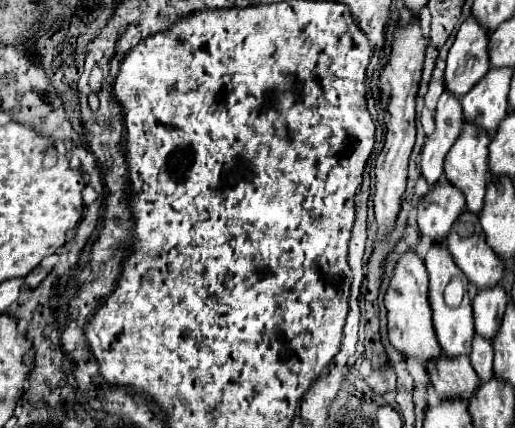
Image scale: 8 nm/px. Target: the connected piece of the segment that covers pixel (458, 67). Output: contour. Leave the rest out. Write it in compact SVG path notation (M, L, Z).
M468 17L456 33L446 59L444 87L452 97L464 97L486 75L486 69L490 69L486 61L486 41L488 31Z

